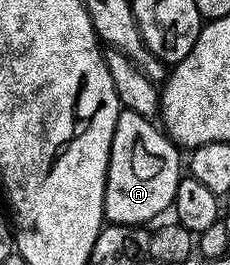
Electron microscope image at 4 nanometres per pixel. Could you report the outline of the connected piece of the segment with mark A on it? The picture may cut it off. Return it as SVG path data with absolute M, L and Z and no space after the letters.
M122 109L121 115L115 120L115 136L111 136L111 152L109 153L109 163L107 164L107 180L105 181L105 222L115 226L145 226L152 218L160 216L164 210L168 211L173 205L173 197L177 191L177 186L183 177L183 154L177 143L172 142L169 135L153 118L139 116L139 112L131 112Z

